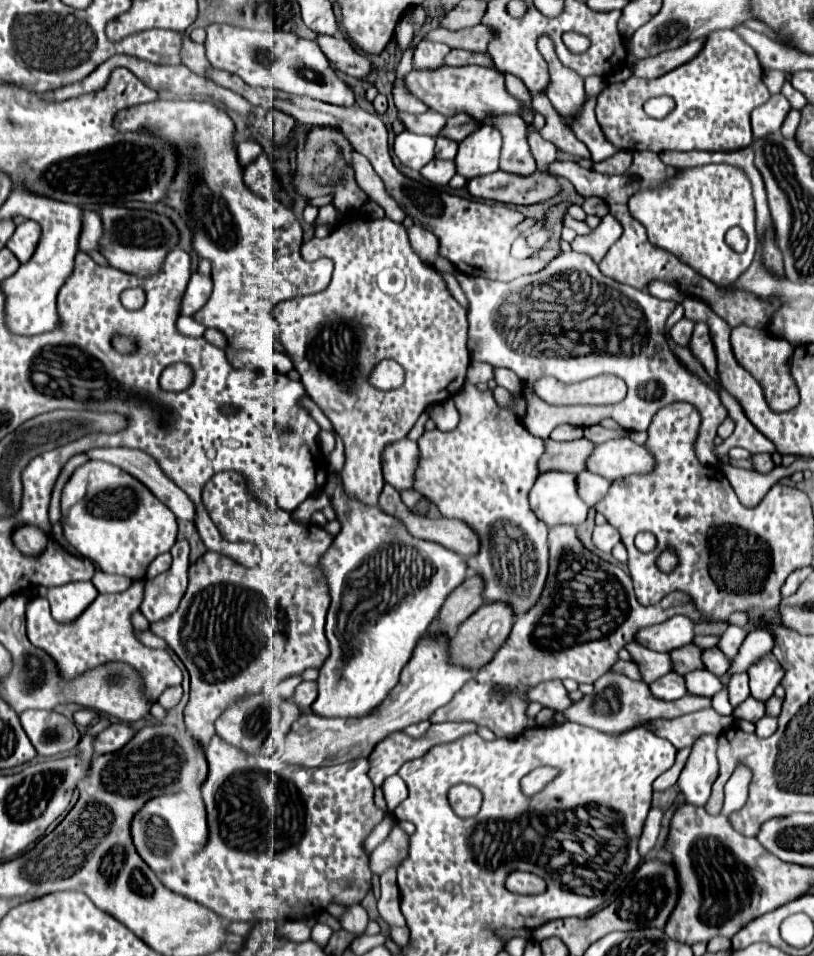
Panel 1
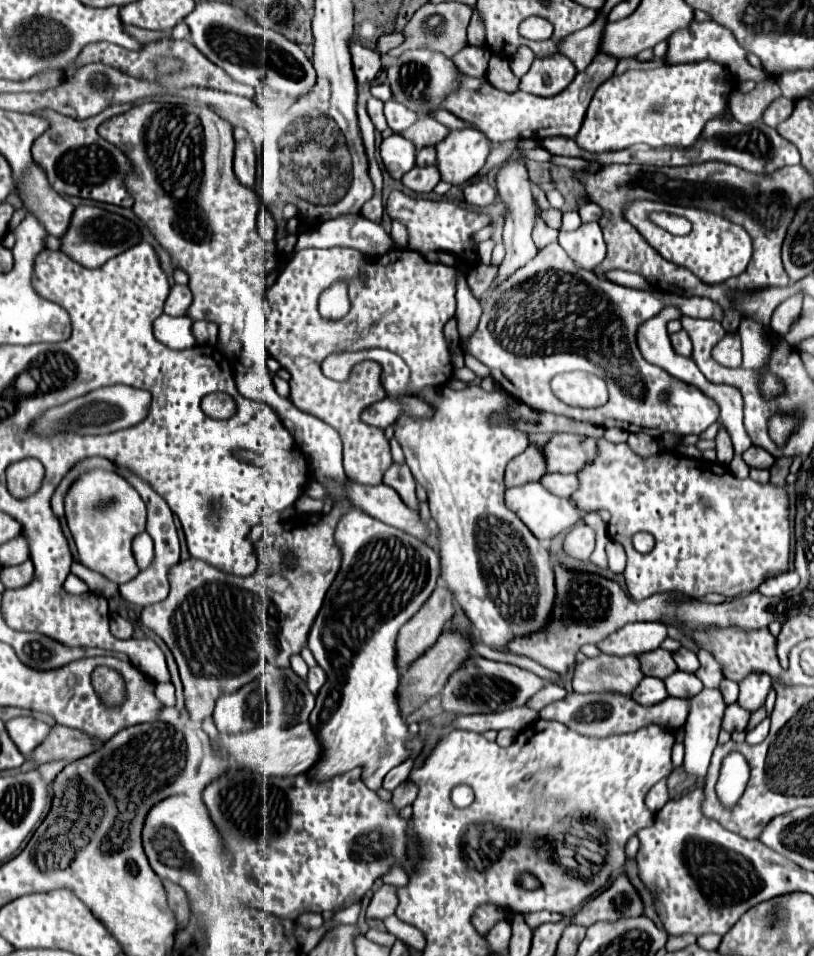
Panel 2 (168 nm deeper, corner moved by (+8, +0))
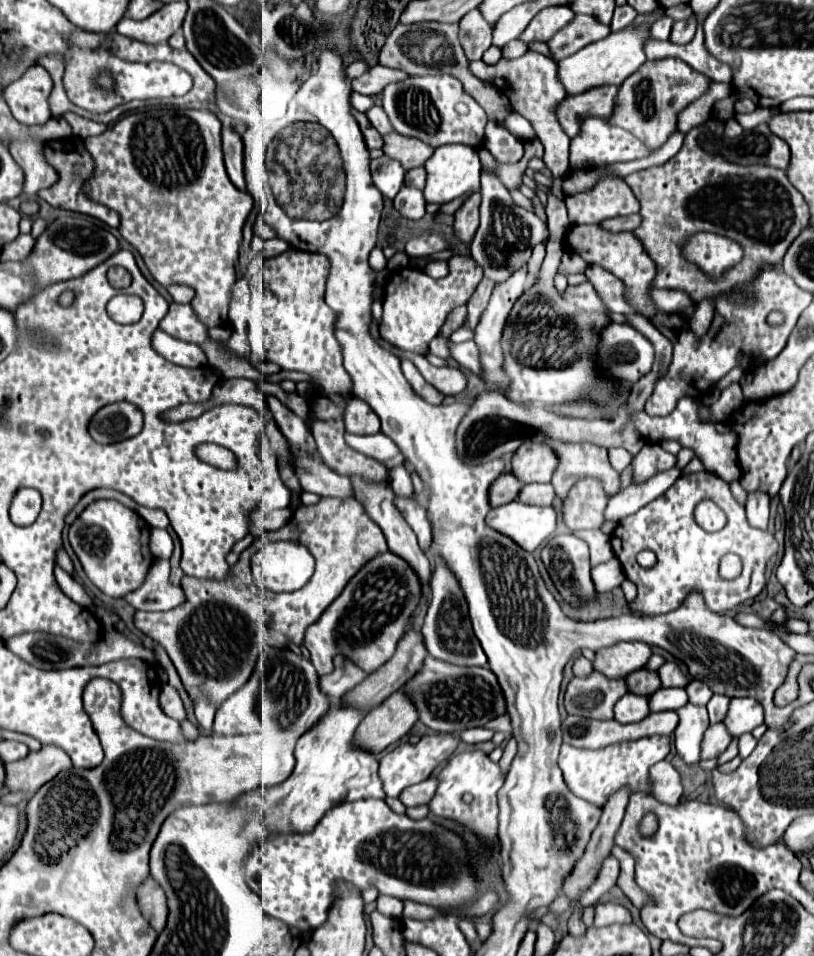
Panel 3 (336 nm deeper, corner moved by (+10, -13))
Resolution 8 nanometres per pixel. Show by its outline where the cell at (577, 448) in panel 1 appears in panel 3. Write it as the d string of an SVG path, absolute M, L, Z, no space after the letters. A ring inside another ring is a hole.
M503 473L499 475L499 479L491 485L489 489L489 501L491 501L491 507L497 507L497 505L505 505L505 503L511 503L517 499L519 491L521 491L521 483L517 477L513 477L513 473Z

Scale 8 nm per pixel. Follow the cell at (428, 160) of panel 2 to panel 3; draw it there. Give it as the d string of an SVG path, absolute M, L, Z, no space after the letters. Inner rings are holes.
M415 167L415 169L409 169L409 171L407 171L407 175L405 175L405 185L423 189L423 187L425 187L425 179L427 179L425 169L423 169L423 167Z

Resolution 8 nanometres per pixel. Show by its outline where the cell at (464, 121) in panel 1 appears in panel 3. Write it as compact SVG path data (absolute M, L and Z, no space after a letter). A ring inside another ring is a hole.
M389 133L383 139L385 139L385 145L383 145L385 155L401 161L401 165L405 169L425 165L425 161L435 151L433 147L429 147L429 143L423 143L421 139L405 137L405 135L399 135L399 133Z

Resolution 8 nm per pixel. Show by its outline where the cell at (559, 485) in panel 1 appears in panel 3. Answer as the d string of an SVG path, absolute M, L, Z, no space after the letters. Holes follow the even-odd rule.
M513 501L493 507L487 515L487 525L511 537L525 551L535 551L553 537L559 513L553 507L535 507Z

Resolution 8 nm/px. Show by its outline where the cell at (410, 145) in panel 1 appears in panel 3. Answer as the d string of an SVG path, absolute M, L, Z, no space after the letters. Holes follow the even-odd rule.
M383 155L383 157L371 161L371 175L373 175L375 187L385 197L393 199L399 193L399 189L403 187L405 169L401 167L401 163L397 163L397 159Z

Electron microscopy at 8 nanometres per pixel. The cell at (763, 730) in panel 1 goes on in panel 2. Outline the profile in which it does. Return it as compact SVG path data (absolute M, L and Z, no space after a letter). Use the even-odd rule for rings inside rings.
M765 718L763 722L759 722L753 730L749 730L745 742L747 742L747 744L759 744L759 742L765 740L767 732L769 732L769 718Z

